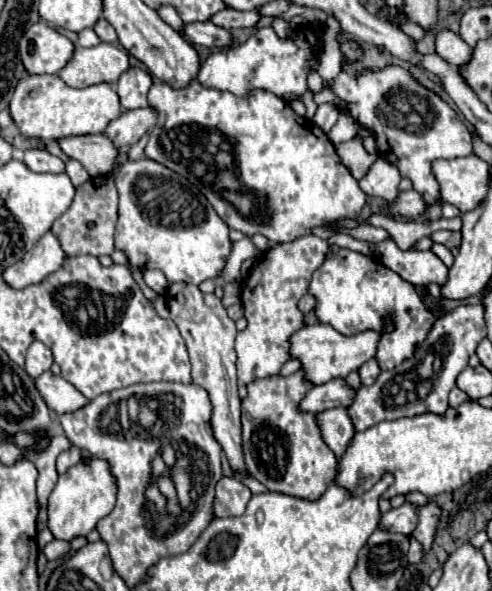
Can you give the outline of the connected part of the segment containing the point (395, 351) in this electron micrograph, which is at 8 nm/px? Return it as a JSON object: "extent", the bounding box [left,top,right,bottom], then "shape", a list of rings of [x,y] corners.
{"extent":[310,246,436,370],"shape":[[[332,246],[332,254],[314,272],[310,294],[314,294],[318,302],[318,320],[334,326],[346,336],[358,334],[362,330],[380,330],[384,316],[396,318],[396,330],[392,334],[384,334],[378,346],[376,360],[380,362],[382,370],[392,370],[404,358],[410,358],[416,342],[424,340],[424,334],[428,334],[432,322],[436,320],[436,316],[428,312],[426,304],[420,300],[420,294],[412,284],[404,282],[398,274],[382,266],[376,258],[368,258],[338,246]]]}

